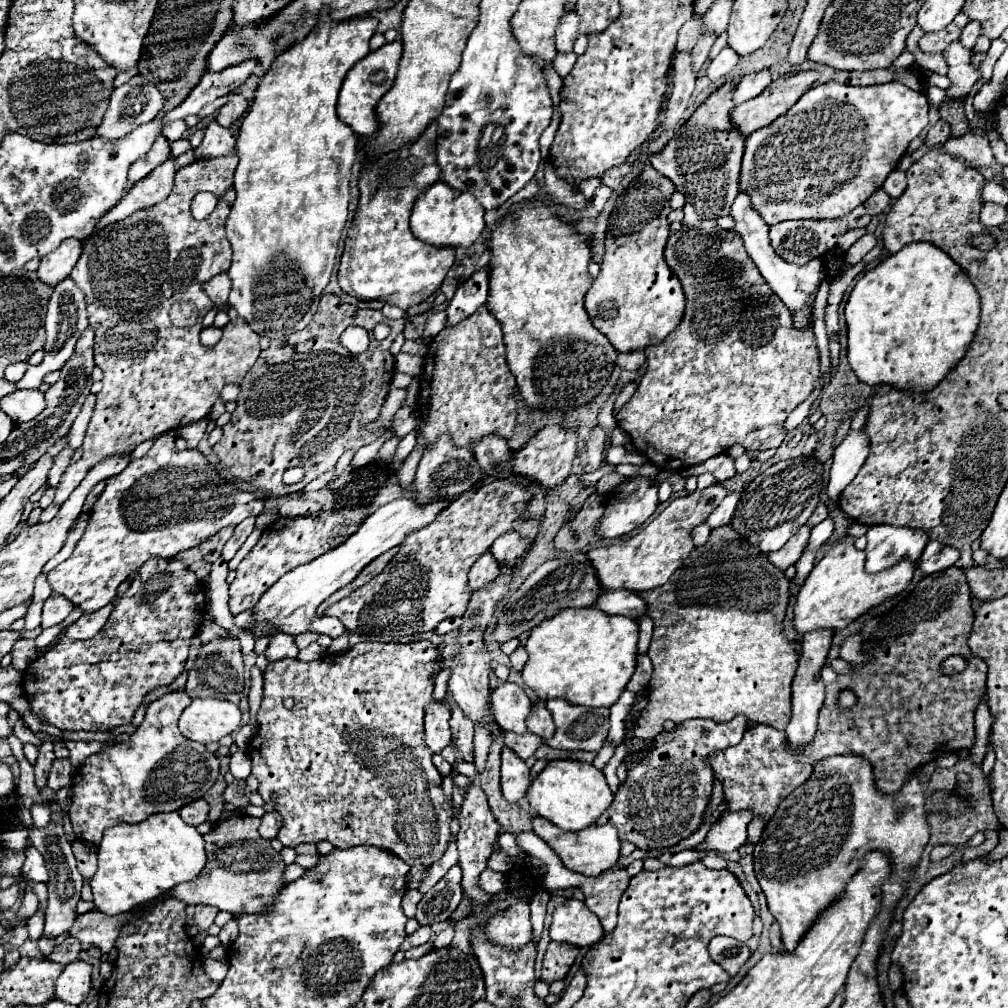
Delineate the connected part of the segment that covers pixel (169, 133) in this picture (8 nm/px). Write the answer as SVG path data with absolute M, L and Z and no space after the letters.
M168 120L168 122L164 122L162 136L166 136L170 142L174 142L174 140L180 140L186 134L186 130L188 130L188 126L184 120Z

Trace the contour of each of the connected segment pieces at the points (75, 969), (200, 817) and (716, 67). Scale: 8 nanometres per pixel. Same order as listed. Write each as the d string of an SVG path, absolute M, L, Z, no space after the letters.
M72 962L54 982L54 996L68 1004L82 1004L90 992L92 966L88 962Z
M200 798L200 800L184 806L184 808L180 810L180 816L182 816L182 820L186 820L186 824L190 824L190 826L200 826L200 824L204 824L204 822L208 820L208 812L210 812L208 802L206 802L204 798Z
M724 46L722 52L708 64L708 68L706 68L708 78L710 78L712 82L716 82L716 80L720 80L720 78L730 76L732 70L736 68L738 60L740 60L740 56L736 56L736 52L734 52L730 46Z

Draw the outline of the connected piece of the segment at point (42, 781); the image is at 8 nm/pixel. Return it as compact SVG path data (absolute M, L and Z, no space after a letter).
M44 742L38 748L38 760L36 760L36 766L34 766L36 786L38 788L44 788L46 786L46 780L48 780L48 774L50 774L50 768L52 768L54 758L56 756L54 756L54 750L52 750L52 742Z

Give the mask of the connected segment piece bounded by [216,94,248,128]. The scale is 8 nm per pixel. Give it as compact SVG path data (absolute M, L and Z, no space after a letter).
M234 96L234 100L230 100L228 104L224 104L216 116L216 122L222 124L224 128L230 128L238 118L242 118L248 112L248 102L244 96Z

